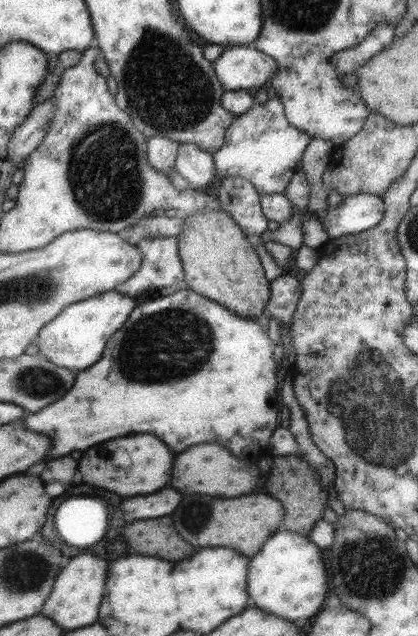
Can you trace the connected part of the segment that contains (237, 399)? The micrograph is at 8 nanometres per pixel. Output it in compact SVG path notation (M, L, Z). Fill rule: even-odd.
M189 287L141 302L107 341L101 364L97 362L89 370L78 371L73 390L57 400L55 406L49 404L39 414L29 414L21 424L31 432L39 430L39 434L51 438L53 446L47 460L129 434L155 434L175 452L185 452L195 444L215 442L231 450L237 458L262 458L273 432L280 426L278 374L285 367L275 362L274 344L267 331L259 322L235 314Z

